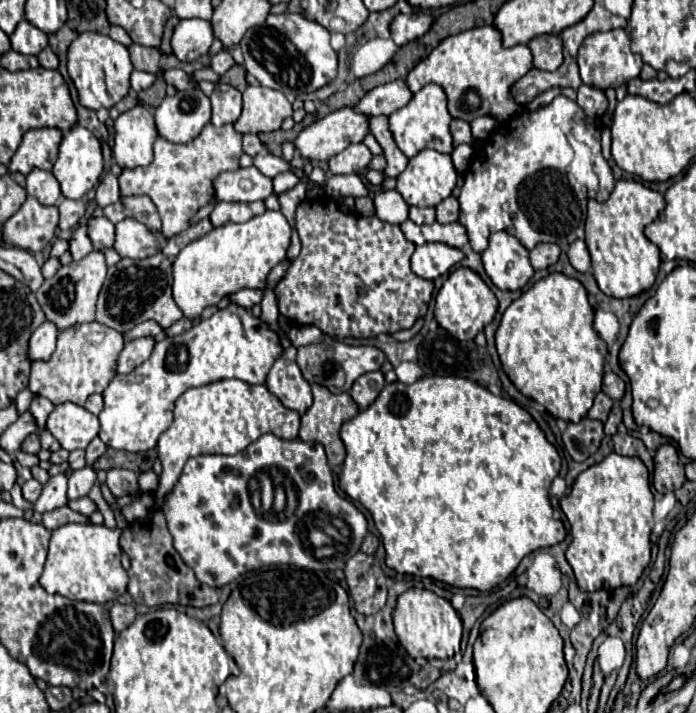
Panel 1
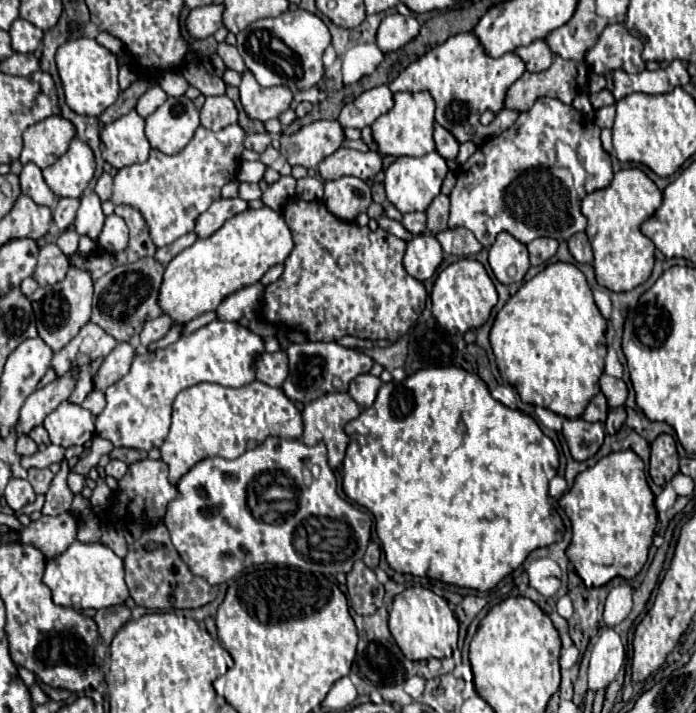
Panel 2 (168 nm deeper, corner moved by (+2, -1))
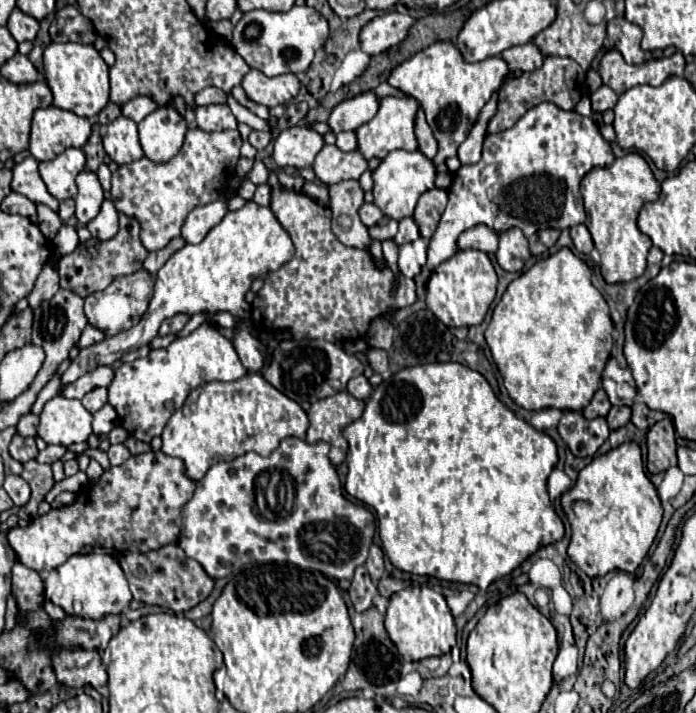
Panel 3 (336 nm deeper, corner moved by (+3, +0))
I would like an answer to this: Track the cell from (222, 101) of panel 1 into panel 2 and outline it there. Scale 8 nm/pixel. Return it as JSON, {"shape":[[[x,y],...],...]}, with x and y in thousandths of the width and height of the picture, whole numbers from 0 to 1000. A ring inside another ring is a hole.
{"shape":[[[325,133],[296,136],[296,144],[287,153],[287,173],[296,181],[316,184],[325,175],[342,173],[342,153],[336,142]]]}

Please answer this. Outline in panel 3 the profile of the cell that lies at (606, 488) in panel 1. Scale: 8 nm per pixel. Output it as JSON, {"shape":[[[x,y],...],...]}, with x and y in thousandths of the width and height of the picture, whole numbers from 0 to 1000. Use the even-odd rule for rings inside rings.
{"shape":[[[898,620],[852,642],[832,662],[826,682],[806,696],[806,710],[823,743],[815,777],[849,811],[881,799],[912,802],[930,780],[953,727],[950,701],[924,659],[915,620]]]}

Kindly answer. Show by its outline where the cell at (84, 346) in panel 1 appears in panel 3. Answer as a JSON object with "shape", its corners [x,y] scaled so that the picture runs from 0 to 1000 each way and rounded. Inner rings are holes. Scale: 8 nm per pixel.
{"shape":[[[125,457],[122,463],[119,463],[119,468],[116,468],[116,477],[114,477],[114,488],[116,485],[131,485],[131,482],[139,482],[139,480],[145,480],[151,474],[151,468],[145,466],[145,463],[139,463],[139,460],[134,460],[134,457]]]}

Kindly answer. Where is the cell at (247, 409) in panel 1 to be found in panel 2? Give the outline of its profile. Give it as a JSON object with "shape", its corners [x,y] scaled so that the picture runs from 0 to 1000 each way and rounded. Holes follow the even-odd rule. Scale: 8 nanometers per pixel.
{"shape":[[[362,534],[345,546],[310,537],[270,543],[250,562],[247,599],[230,627],[233,647],[244,658],[241,675],[253,680],[276,652],[296,641],[339,644],[353,630],[374,624],[385,610],[408,616],[428,616],[434,610],[434,582],[408,548],[385,543],[376,534]]]}

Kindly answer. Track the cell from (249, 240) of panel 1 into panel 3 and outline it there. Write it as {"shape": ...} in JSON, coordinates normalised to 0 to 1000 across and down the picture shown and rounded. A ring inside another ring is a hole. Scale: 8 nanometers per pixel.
{"shape":[[[358,281],[346,295],[326,297],[323,306],[300,323],[289,342],[266,342],[226,381],[223,410],[203,452],[180,466],[171,466],[168,471],[151,474],[142,482],[116,488],[114,499],[91,522],[91,539],[108,536],[114,527],[136,519],[136,513],[162,511],[177,496],[211,485],[226,471],[231,452],[257,438],[332,438],[338,446],[358,449],[358,426],[352,424],[352,410],[361,404],[361,396],[366,390],[378,390],[392,379],[401,379],[421,362],[421,356],[424,351],[415,328],[407,323],[384,289],[372,289]]]}

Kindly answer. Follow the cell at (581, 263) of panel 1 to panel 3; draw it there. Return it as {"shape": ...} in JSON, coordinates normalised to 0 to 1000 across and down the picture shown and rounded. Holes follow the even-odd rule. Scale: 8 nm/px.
{"shape":[[[832,314],[832,317],[823,317],[820,320],[820,334],[826,339],[826,348],[838,356],[846,356],[852,351],[852,337],[849,337],[849,328],[843,323],[841,314]]]}

